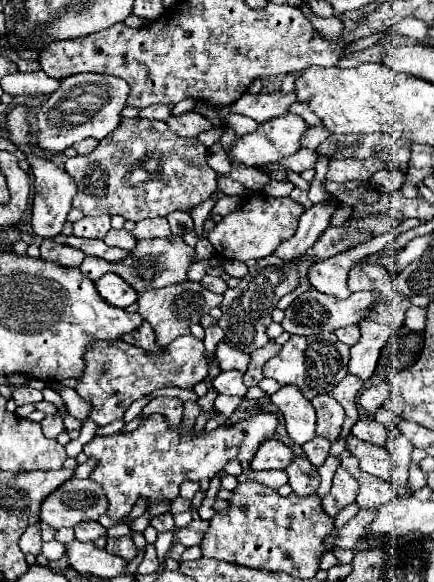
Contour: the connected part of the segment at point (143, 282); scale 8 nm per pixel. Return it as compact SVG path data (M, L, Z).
M169 235L169 237L163 237L163 239L141 239L141 241L137 241L131 255L121 259L121 261L115 261L115 263L107 263L103 259L85 259L79 267L79 271L83 275L87 275L87 279L91 279L91 281L103 277L105 273L117 273L137 293L143 293L143 291L149 291L149 289L183 283L187 279L187 269L191 265L193 255L195 255L193 247L185 245L181 237Z

